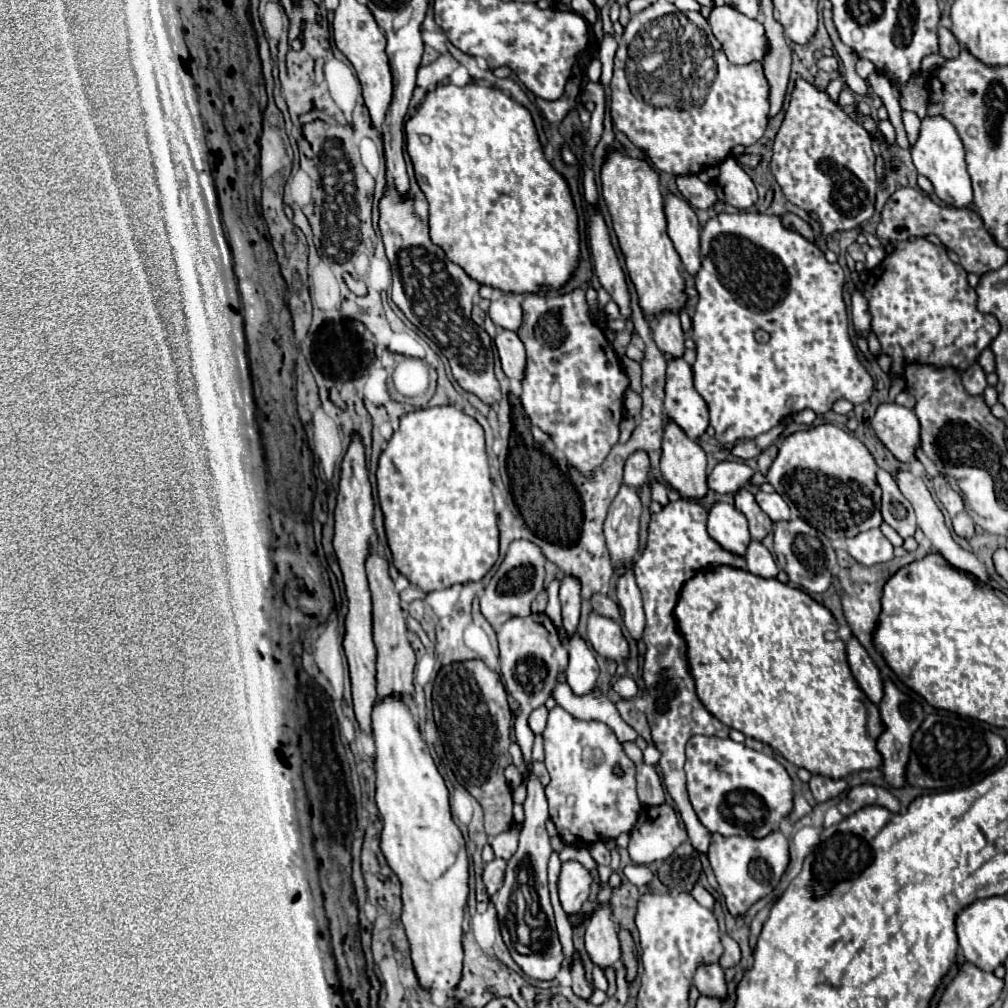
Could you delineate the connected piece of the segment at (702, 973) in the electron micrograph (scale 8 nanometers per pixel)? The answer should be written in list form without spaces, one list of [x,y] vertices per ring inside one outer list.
[[[701,963],[693,975],[695,987],[705,993],[723,999],[727,995],[727,985],[723,977],[723,969],[717,963]]]

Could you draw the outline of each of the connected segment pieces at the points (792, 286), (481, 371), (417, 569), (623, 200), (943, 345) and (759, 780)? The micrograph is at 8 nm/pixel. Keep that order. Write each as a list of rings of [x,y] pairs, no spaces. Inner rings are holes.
[[[721,213],[707,221],[707,225],[701,229],[701,269],[695,275],[695,287],[699,291],[699,303],[693,317],[693,341],[697,345],[697,361],[693,363],[693,385],[697,393],[705,399],[709,407],[711,427],[715,429],[715,439],[721,445],[735,445],[739,439],[755,439],[761,433],[767,433],[777,423],[781,423],[785,417],[795,415],[803,409],[813,409],[817,415],[825,415],[831,411],[833,403],[839,399],[847,399],[851,403],[863,403],[873,393],[873,381],[867,375],[865,367],[857,359],[857,351],[849,336],[849,317],[845,303],[843,303],[843,283],[845,273],[839,263],[829,263],[823,255],[823,251],[803,239],[799,233],[787,231],[781,223],[779,215],[765,215],[765,213]],[[765,329],[771,339],[769,343],[757,343],[755,331]]]
[[[387,185],[385,197],[379,203],[379,229],[385,243],[387,259],[393,267],[393,303],[405,317],[421,329],[433,343],[439,345],[449,359],[455,381],[483,403],[499,401],[501,391],[493,375],[493,343],[491,337],[471,321],[473,295],[479,285],[459,265],[451,263],[441,247],[431,243],[429,227],[421,223],[413,209],[413,195],[405,201]]]
[[[453,405],[429,407],[401,417],[399,429],[379,457],[377,491],[385,515],[393,565],[421,591],[437,591],[455,583],[481,581],[499,557],[499,527],[491,495],[489,463],[481,425]]]
[[[609,149],[607,161],[601,169],[603,199],[611,213],[613,229],[625,257],[629,279],[637,291],[639,307],[649,323],[657,321],[657,313],[681,313],[687,309],[685,281],[681,275],[681,257],[667,237],[667,221],[663,213],[663,193],[657,173],[647,161],[637,161],[629,153]]]
[[[925,239],[895,243],[893,253],[889,253],[881,265],[867,273],[863,293],[869,313],[873,313],[873,333],[877,335],[883,353],[891,357],[891,377],[905,377],[905,363],[929,365],[935,369],[953,367],[963,373],[969,365],[973,365],[973,361],[979,359],[981,351],[991,345],[1001,329],[993,315],[985,315],[977,309],[977,293],[967,283],[965,269],[949,259],[943,245],[935,245]]]
[[[693,735],[687,741],[687,793],[689,801],[699,817],[699,821],[713,833],[721,835],[753,835],[765,837],[779,827],[779,821],[787,817],[793,807],[793,783],[783,765],[755,749],[749,749],[745,743],[735,743],[721,737]]]

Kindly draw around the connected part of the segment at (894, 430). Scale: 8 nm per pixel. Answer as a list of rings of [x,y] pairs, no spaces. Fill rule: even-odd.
[[[883,403],[871,419],[871,427],[895,459],[909,463],[915,457],[921,439],[919,421],[911,409],[897,403]]]

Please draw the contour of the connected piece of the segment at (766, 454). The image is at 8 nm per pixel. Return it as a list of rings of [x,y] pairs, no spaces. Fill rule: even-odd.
[[[771,445],[769,449],[765,449],[759,457],[757,457],[757,463],[759,463],[759,471],[765,475],[767,471],[769,471],[769,467],[771,467],[771,463],[773,463],[773,459],[777,457],[777,447],[775,445]]]

